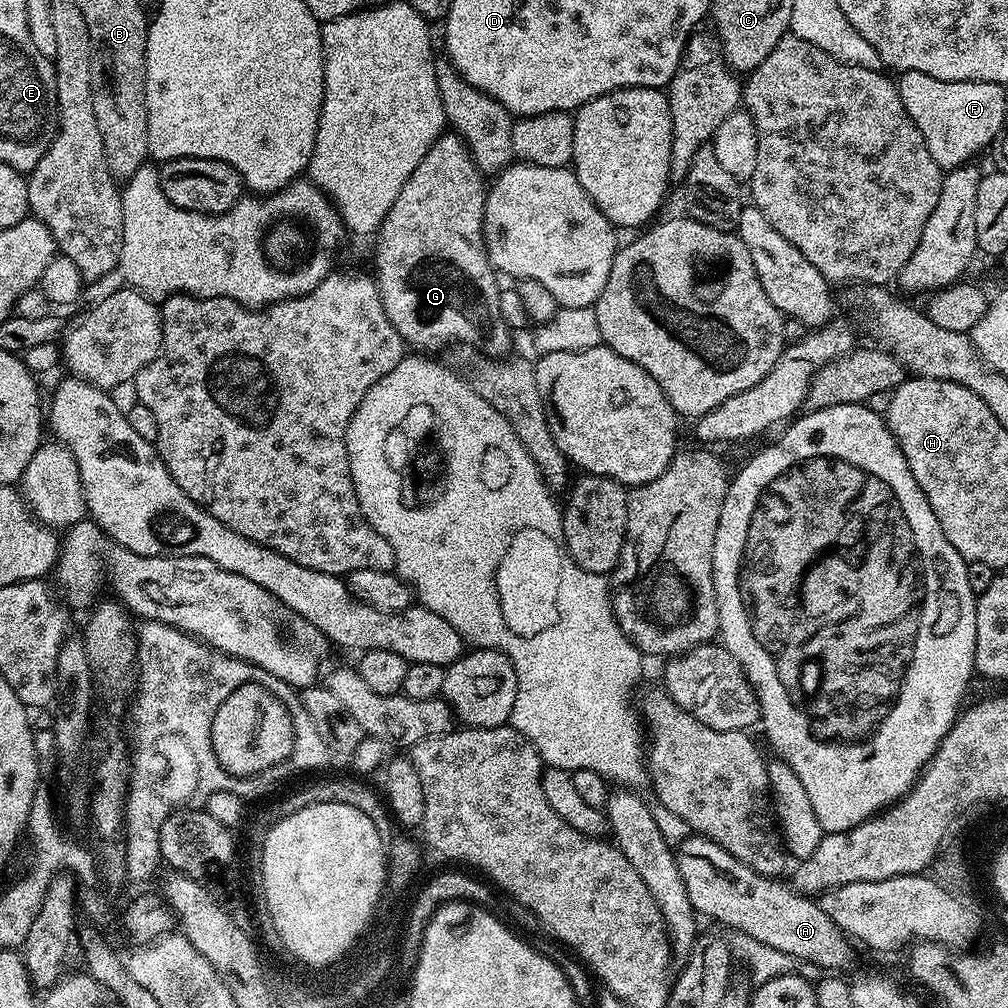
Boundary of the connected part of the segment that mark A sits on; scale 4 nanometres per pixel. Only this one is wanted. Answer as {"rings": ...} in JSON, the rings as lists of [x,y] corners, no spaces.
{"rings":[[[690,834],[685,840],[680,841],[675,853],[682,882],[686,884],[686,894],[690,894],[690,902],[701,917],[709,916],[720,924],[736,928],[732,930],[737,933],[754,938],[766,946],[774,946],[774,950],[782,950],[782,954],[802,958],[821,970],[851,966],[853,941],[844,935],[844,931],[833,922],[830,914],[820,909],[819,903],[813,897],[803,896],[783,879],[763,876],[750,870],[750,866],[738,862],[734,854],[722,850],[722,846],[704,836]]]}

